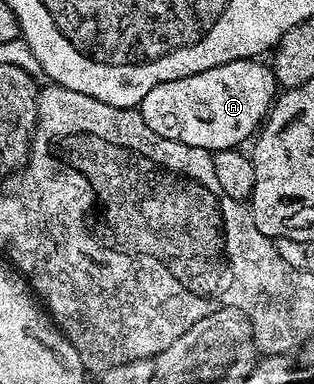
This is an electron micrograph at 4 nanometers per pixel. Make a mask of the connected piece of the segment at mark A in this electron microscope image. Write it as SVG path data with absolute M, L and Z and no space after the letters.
M256 57L235 59L190 77L154 85L140 102L140 113L154 133L182 145L218 153L239 143L247 144L268 118L278 95L273 68L260 62L264 61Z

